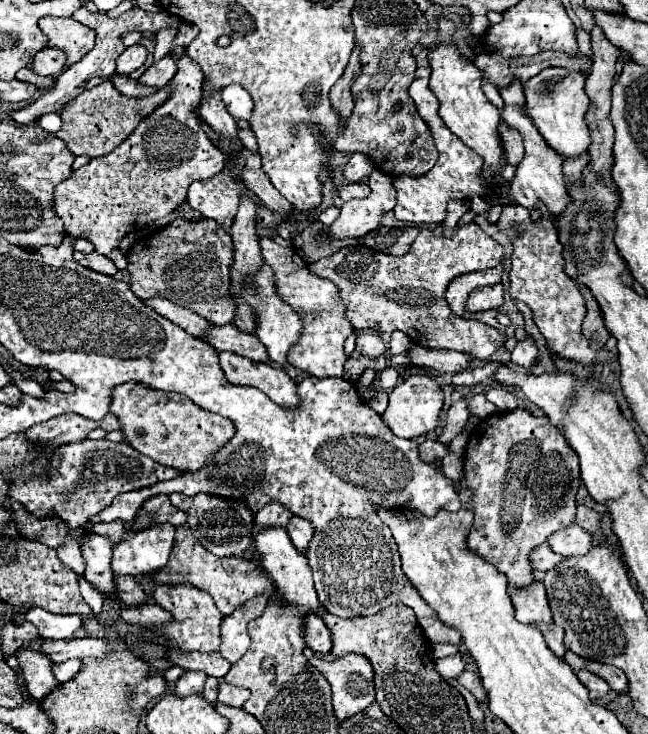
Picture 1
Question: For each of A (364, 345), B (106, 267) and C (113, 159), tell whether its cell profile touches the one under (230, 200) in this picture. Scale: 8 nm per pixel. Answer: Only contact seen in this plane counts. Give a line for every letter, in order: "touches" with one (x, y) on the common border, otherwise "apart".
A: apart
B: apart
C: touches (201, 179)

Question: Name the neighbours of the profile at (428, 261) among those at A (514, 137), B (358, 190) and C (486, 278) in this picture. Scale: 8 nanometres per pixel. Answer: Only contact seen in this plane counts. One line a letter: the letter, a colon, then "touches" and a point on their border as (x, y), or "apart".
A: apart
B: apart
C: touches (460, 275)

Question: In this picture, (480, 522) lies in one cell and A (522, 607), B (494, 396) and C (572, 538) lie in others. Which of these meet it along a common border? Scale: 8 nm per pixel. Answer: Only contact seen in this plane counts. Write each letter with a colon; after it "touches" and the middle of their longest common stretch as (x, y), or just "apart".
A: touches (525, 587)
B: touches (508, 410)
C: touches (559, 530)

